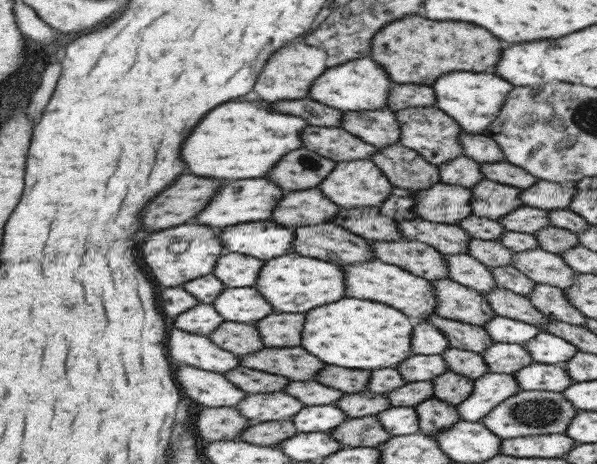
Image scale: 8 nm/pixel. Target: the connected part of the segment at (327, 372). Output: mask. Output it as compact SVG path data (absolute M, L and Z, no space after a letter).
M326 366L316 374L315 381L350 394L366 391L369 378L370 372L366 370L344 370L340 366Z

